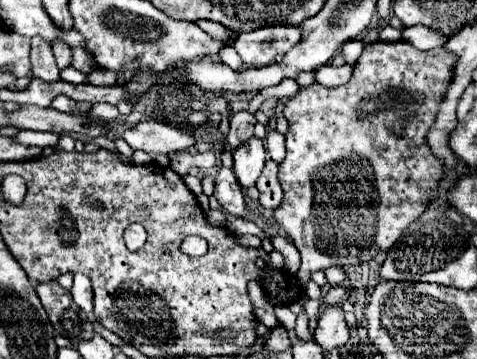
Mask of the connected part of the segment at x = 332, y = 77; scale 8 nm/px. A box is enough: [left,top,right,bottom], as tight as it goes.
[316,64,352,88]

